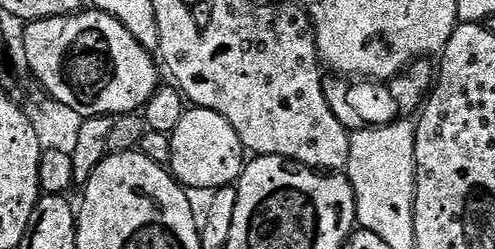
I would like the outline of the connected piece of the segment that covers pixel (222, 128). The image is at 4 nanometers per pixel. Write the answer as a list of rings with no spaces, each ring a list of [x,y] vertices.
[[[201,108],[187,109],[170,135],[170,143],[172,156],[168,169],[183,187],[191,191],[209,192],[221,186],[233,186],[242,175],[244,151],[240,136],[236,136],[236,128],[232,128],[232,124],[216,112]]]

